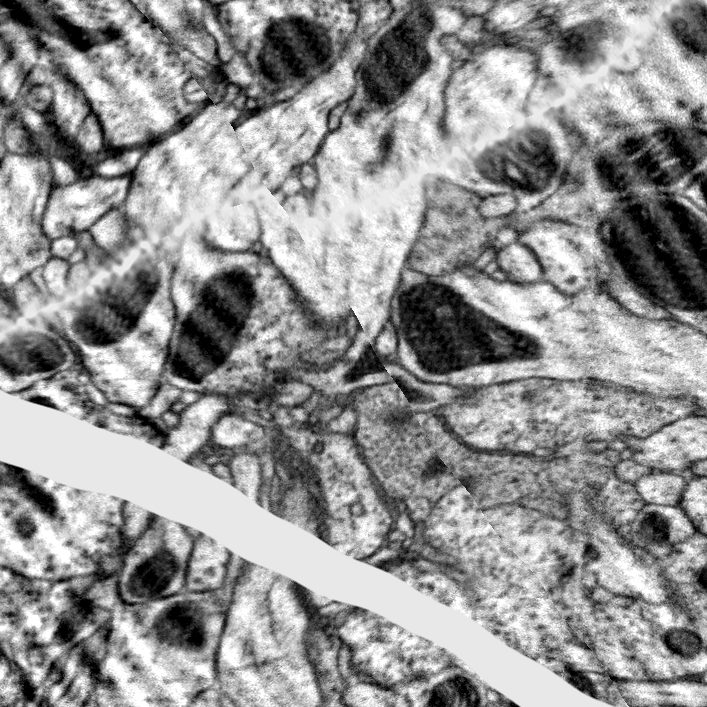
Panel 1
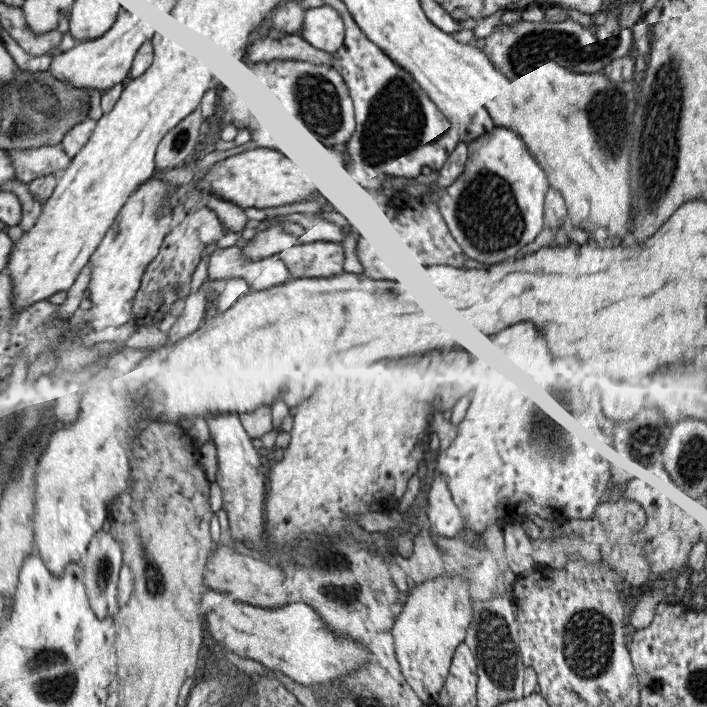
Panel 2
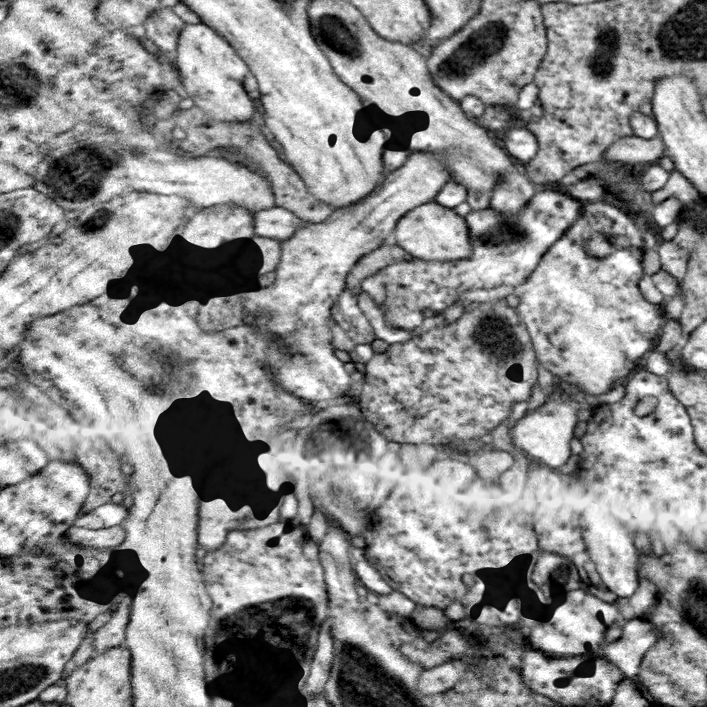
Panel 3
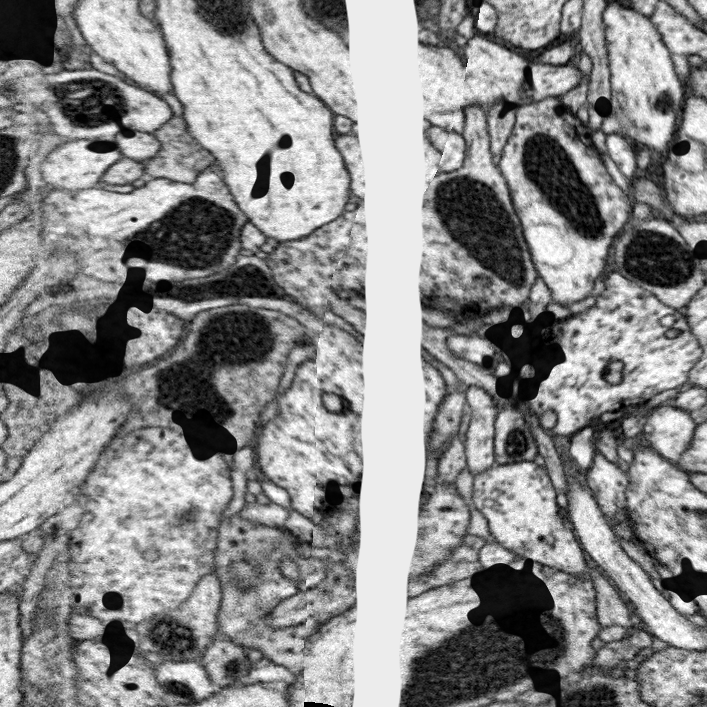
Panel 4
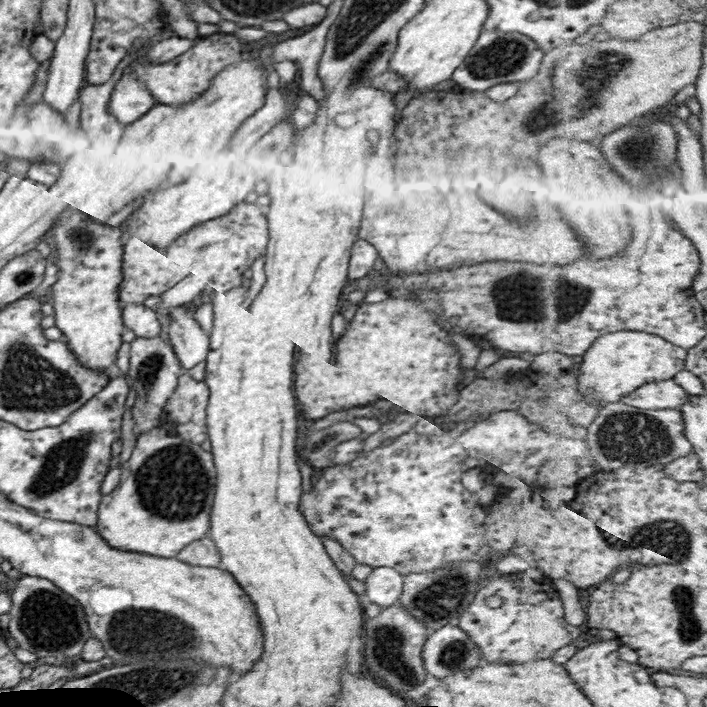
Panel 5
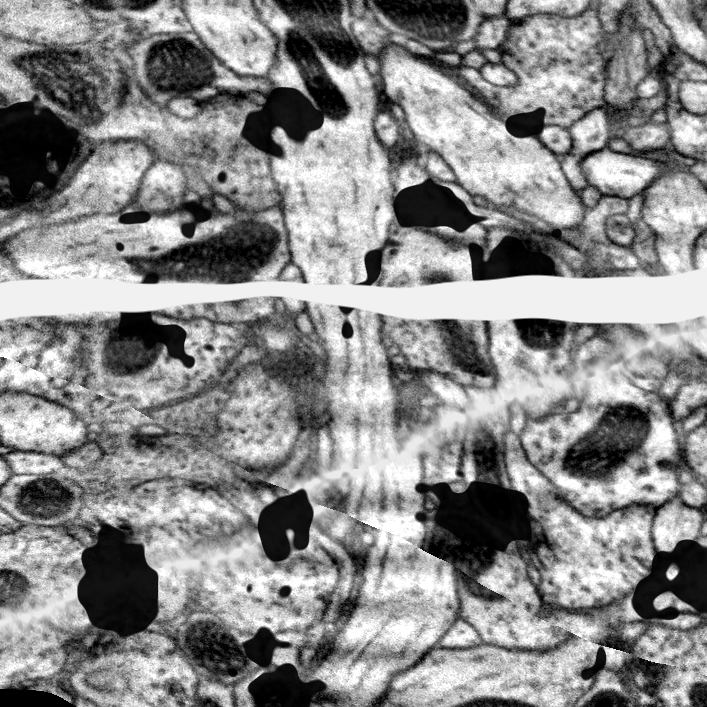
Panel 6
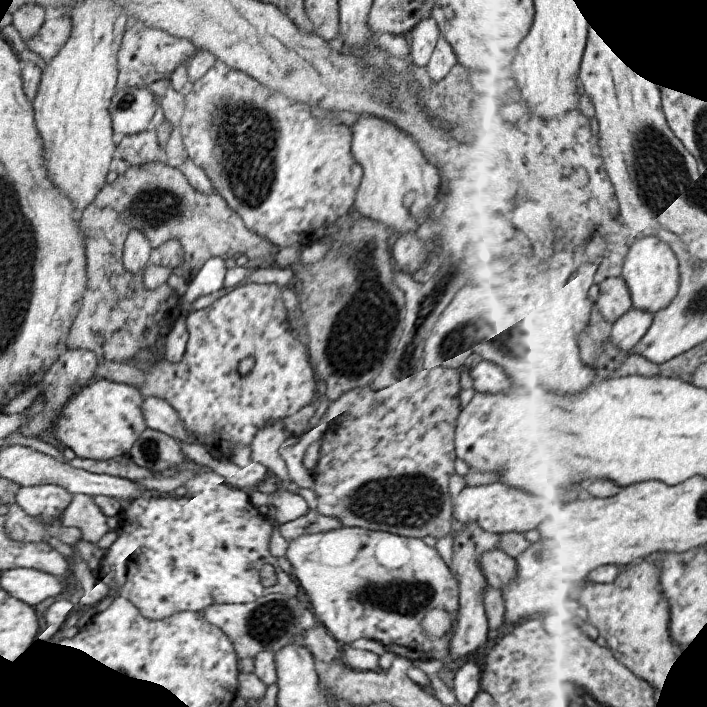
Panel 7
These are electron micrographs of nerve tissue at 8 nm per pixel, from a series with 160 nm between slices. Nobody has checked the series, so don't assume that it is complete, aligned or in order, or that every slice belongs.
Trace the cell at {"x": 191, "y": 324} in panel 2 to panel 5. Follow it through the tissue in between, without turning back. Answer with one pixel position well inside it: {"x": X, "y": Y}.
{"x": 186, "y": 290}

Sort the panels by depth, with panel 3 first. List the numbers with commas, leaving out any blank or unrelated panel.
3, 7, 4, 1, 6, 5, 2

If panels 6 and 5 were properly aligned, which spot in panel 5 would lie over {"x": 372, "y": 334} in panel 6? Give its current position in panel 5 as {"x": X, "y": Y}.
{"x": 272, "y": 281}

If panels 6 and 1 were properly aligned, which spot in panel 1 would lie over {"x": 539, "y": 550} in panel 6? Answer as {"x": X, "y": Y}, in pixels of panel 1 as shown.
{"x": 103, "y": 616}

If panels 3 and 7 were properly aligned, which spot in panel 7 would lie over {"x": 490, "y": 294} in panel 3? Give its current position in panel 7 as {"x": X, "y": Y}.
{"x": 445, "y": 519}

